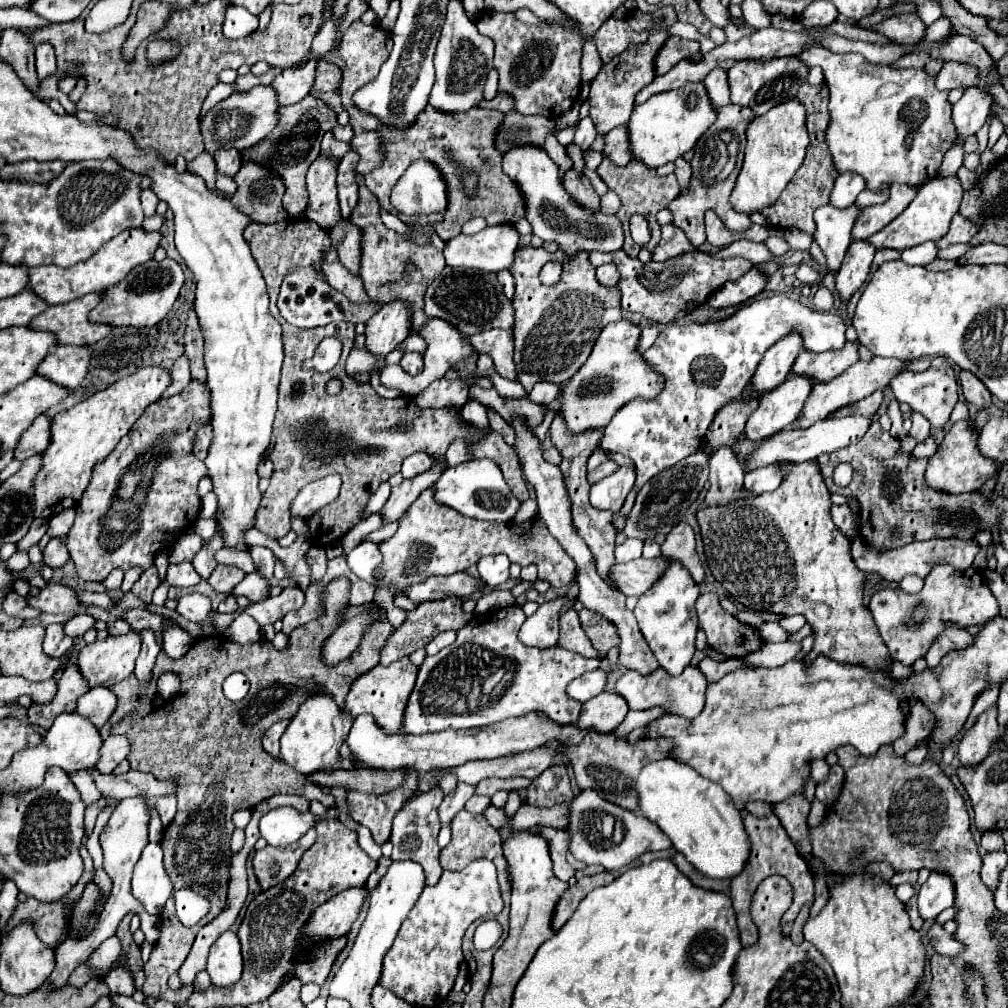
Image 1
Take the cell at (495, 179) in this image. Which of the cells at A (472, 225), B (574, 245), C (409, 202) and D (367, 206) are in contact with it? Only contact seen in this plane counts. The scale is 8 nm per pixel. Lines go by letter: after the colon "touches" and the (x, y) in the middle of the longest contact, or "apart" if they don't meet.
A: touches (473, 217)
B: touches (515, 184)
C: touches (403, 174)
D: touches (371, 192)

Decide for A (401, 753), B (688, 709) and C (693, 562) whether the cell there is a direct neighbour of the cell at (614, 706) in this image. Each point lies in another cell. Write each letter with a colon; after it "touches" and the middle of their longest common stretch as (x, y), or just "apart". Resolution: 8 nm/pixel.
A: touches (582, 729)
B: touches (623, 698)
C: apart

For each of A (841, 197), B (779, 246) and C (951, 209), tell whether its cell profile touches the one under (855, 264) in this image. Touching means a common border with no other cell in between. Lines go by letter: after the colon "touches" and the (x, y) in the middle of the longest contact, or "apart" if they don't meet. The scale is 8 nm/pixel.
A: apart
B: apart
C: touches (872, 244)

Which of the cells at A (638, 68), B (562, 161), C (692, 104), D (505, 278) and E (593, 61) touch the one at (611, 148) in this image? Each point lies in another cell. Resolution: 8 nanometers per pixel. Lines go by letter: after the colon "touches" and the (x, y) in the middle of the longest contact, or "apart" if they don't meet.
A: touches (615, 127)
B: apart
C: touches (628, 142)
D: apart
E: apart

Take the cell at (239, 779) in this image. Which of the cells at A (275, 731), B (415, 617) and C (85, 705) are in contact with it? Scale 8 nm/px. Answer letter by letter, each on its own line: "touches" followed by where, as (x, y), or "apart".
A: touches (263, 735)
B: touches (384, 645)
C: touches (115, 707)

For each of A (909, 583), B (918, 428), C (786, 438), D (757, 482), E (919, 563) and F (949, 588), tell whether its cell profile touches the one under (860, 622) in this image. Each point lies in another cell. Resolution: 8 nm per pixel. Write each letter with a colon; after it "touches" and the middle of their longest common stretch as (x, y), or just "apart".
A: apart
B: apart
C: touches (798, 462)
D: touches (778, 486)
E: touches (853, 560)
F: touches (879, 633)

